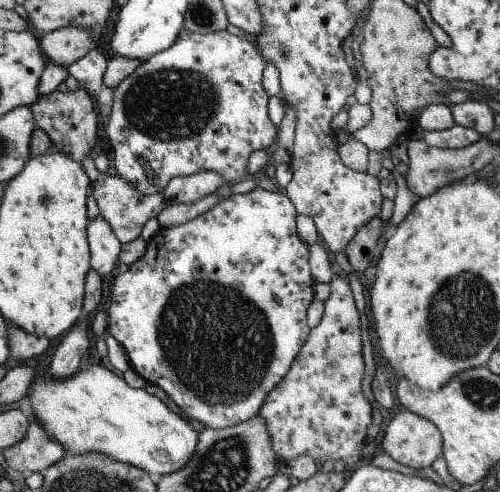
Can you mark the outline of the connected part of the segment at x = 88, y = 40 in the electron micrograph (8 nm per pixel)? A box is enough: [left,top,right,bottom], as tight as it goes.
[41,25,97,67]

